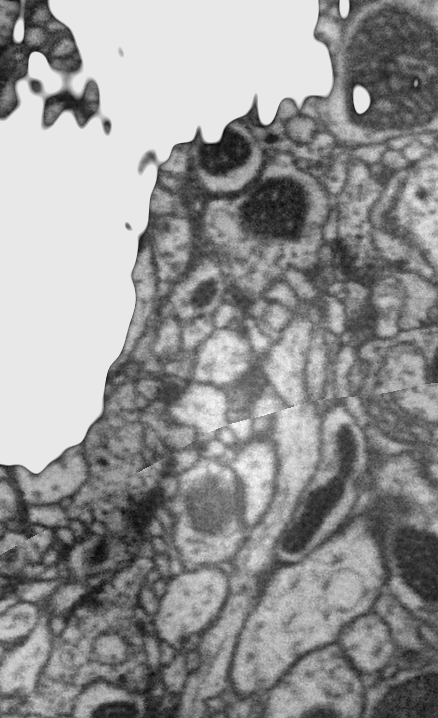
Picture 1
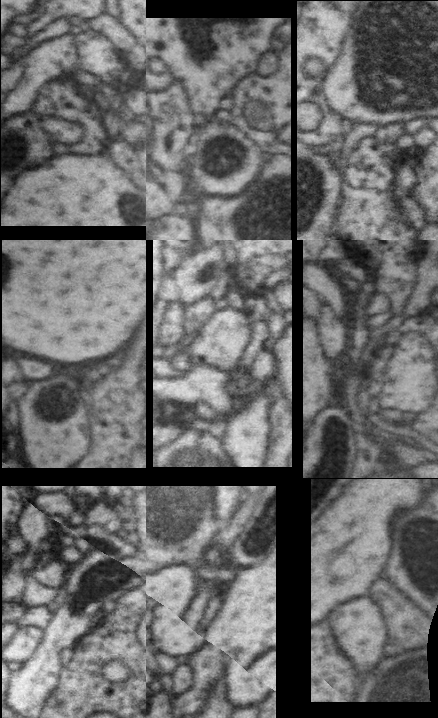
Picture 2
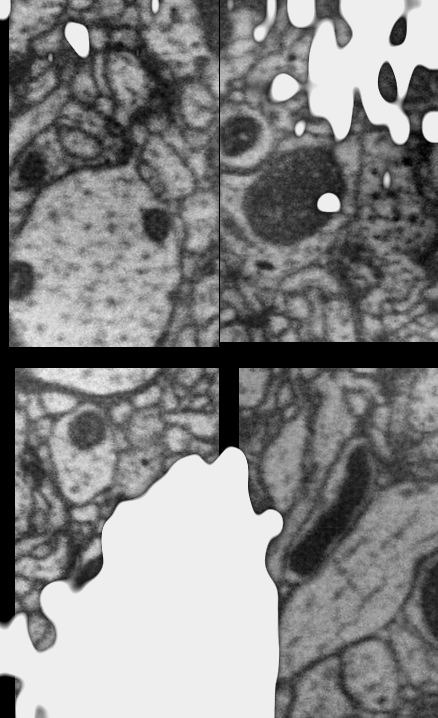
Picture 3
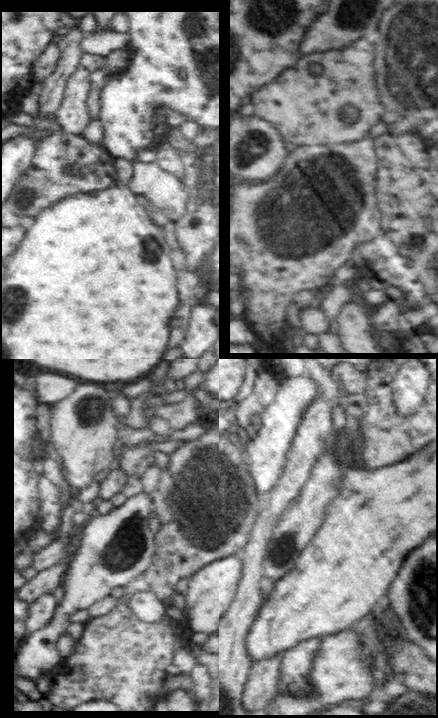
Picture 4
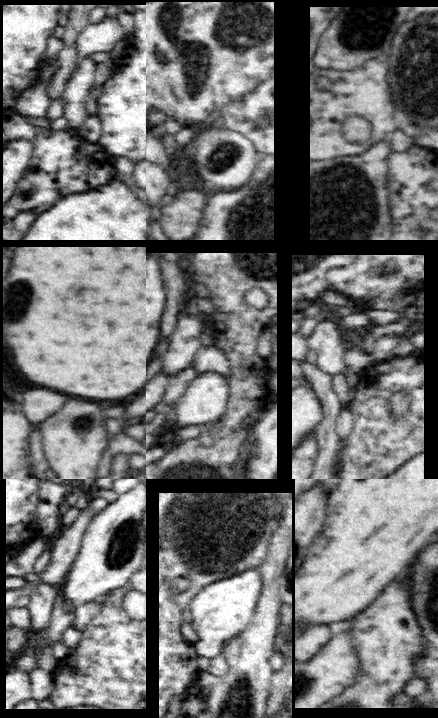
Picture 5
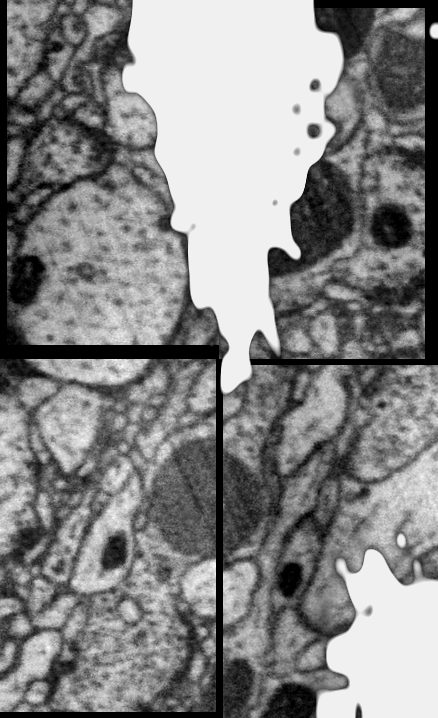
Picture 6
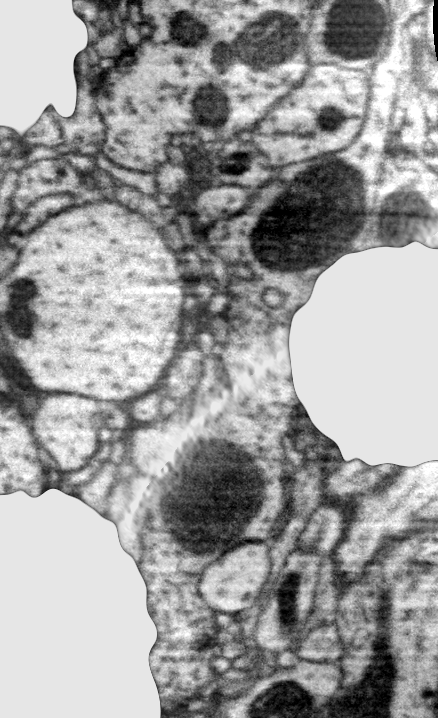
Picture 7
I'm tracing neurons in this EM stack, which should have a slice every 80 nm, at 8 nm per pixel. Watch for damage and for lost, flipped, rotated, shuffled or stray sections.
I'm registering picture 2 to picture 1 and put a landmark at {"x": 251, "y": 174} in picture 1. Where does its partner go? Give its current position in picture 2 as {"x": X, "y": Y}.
{"x": 248, "y": 177}

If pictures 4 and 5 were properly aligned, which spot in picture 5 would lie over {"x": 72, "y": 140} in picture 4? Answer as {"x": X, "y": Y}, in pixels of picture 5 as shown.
{"x": 73, "y": 133}

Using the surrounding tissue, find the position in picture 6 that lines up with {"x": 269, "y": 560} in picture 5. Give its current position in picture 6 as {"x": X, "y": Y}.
{"x": 261, "y": 552}

